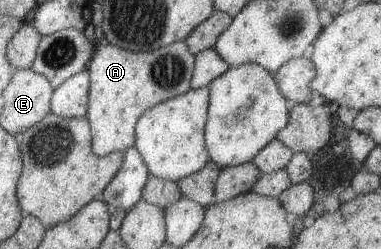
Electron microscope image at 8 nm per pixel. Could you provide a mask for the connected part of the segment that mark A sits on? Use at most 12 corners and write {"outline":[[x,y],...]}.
{"outline":[[94,41],[92,153],[134,146],[141,113],[191,89],[184,41],[131,52]]}

